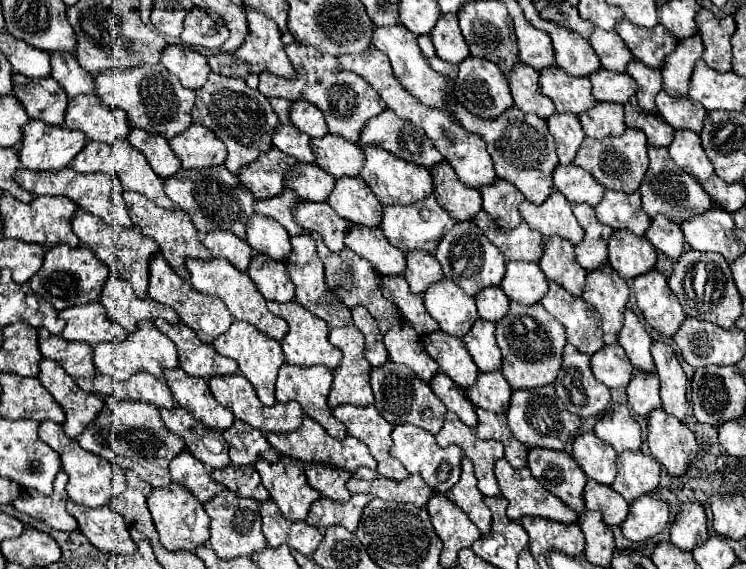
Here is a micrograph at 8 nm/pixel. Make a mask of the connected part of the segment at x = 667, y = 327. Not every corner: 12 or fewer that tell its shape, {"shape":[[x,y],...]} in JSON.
{"shape":[[651,270],[635,278],[647,324],[671,338],[685,322],[667,278]]}

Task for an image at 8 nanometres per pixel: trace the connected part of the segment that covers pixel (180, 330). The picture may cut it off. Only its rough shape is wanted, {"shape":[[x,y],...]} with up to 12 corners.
{"shape":[[183,322],[155,326],[175,342],[181,368],[205,378],[237,374],[235,360],[203,344]]}

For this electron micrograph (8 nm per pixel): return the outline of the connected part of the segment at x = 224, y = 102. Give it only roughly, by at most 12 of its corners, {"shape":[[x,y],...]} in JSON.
{"shape":[[211,72],[191,116],[227,146],[225,166],[273,148],[275,110],[243,78]]}

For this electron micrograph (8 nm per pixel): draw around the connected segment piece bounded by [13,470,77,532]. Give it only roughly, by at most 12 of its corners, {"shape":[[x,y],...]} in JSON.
{"shape":[[61,470],[51,496],[23,490],[13,502],[31,518],[51,528],[75,532],[77,522],[67,514],[65,484]]}

